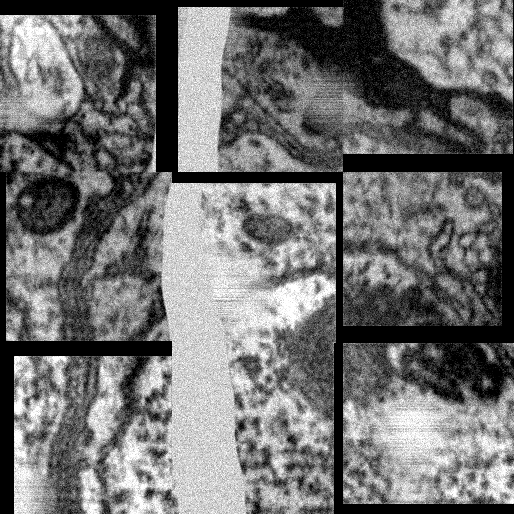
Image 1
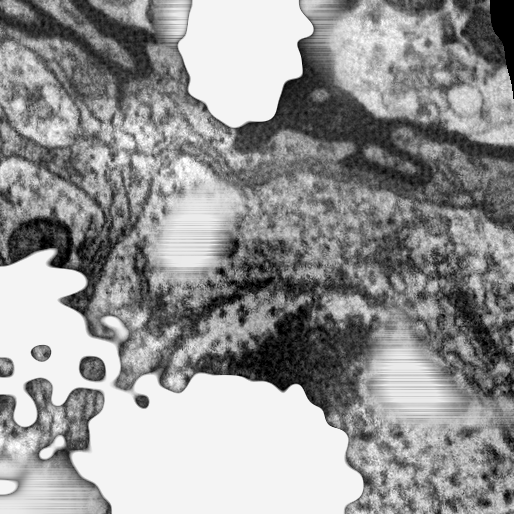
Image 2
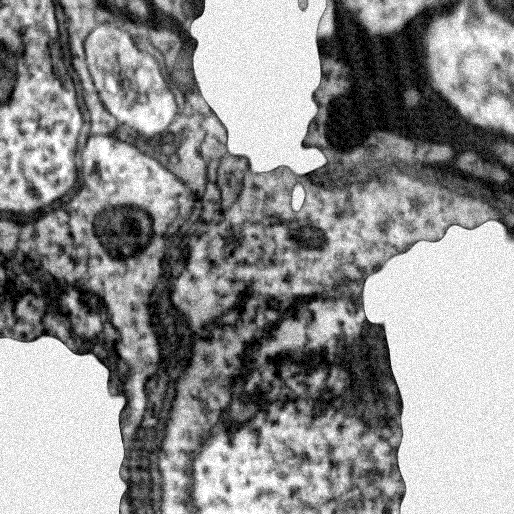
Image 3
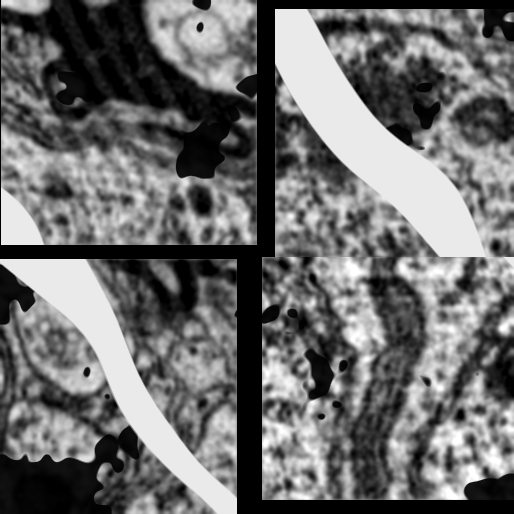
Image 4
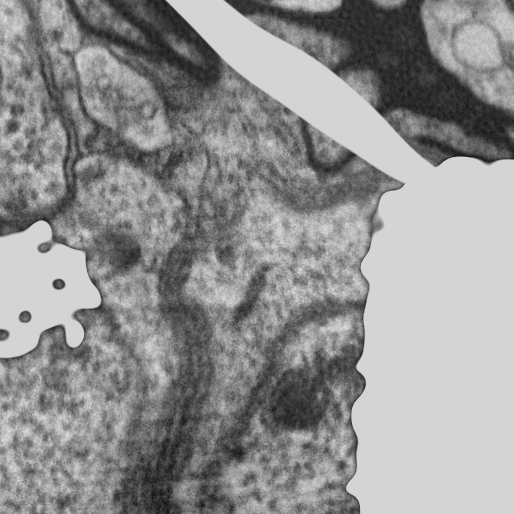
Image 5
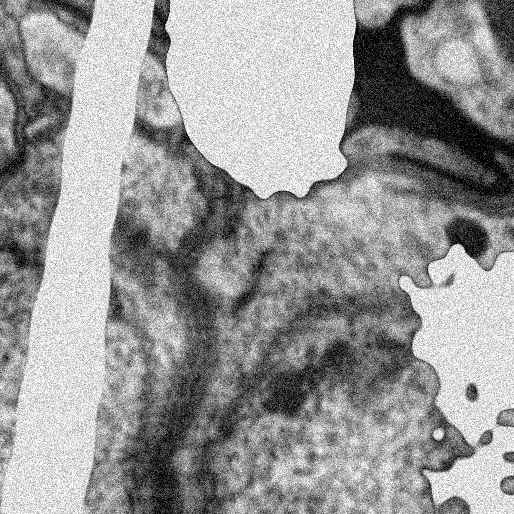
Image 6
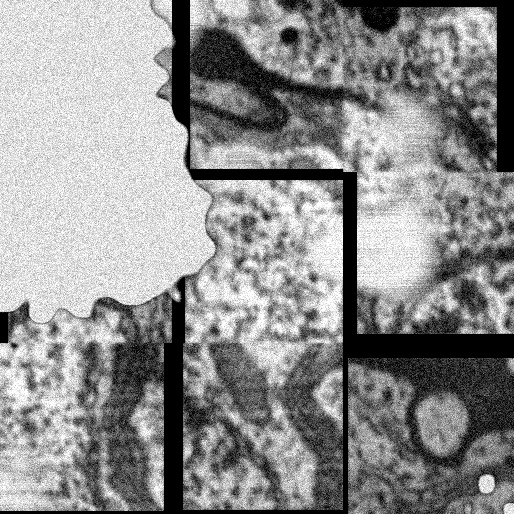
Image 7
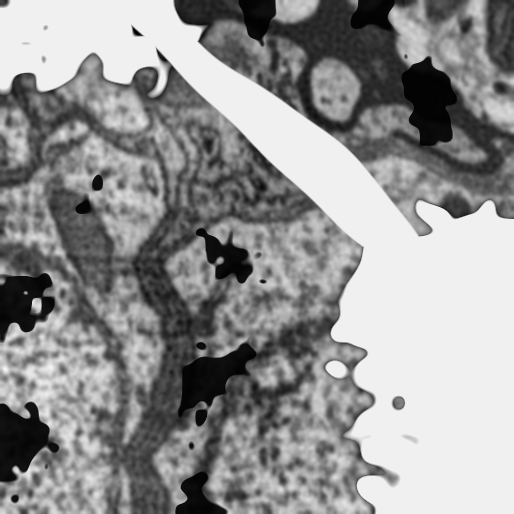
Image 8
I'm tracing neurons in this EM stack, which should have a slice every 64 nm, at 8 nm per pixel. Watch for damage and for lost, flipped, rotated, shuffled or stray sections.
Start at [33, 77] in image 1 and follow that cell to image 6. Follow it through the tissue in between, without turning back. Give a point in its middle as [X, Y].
[59, 58]

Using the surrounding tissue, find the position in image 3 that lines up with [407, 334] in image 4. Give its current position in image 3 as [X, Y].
[185, 353]

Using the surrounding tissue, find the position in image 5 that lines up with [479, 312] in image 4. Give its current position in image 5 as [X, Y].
[257, 339]

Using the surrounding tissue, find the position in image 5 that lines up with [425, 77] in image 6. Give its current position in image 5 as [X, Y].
[444, 61]

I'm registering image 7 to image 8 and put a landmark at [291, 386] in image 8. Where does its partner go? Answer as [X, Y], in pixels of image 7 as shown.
[458, 327]

